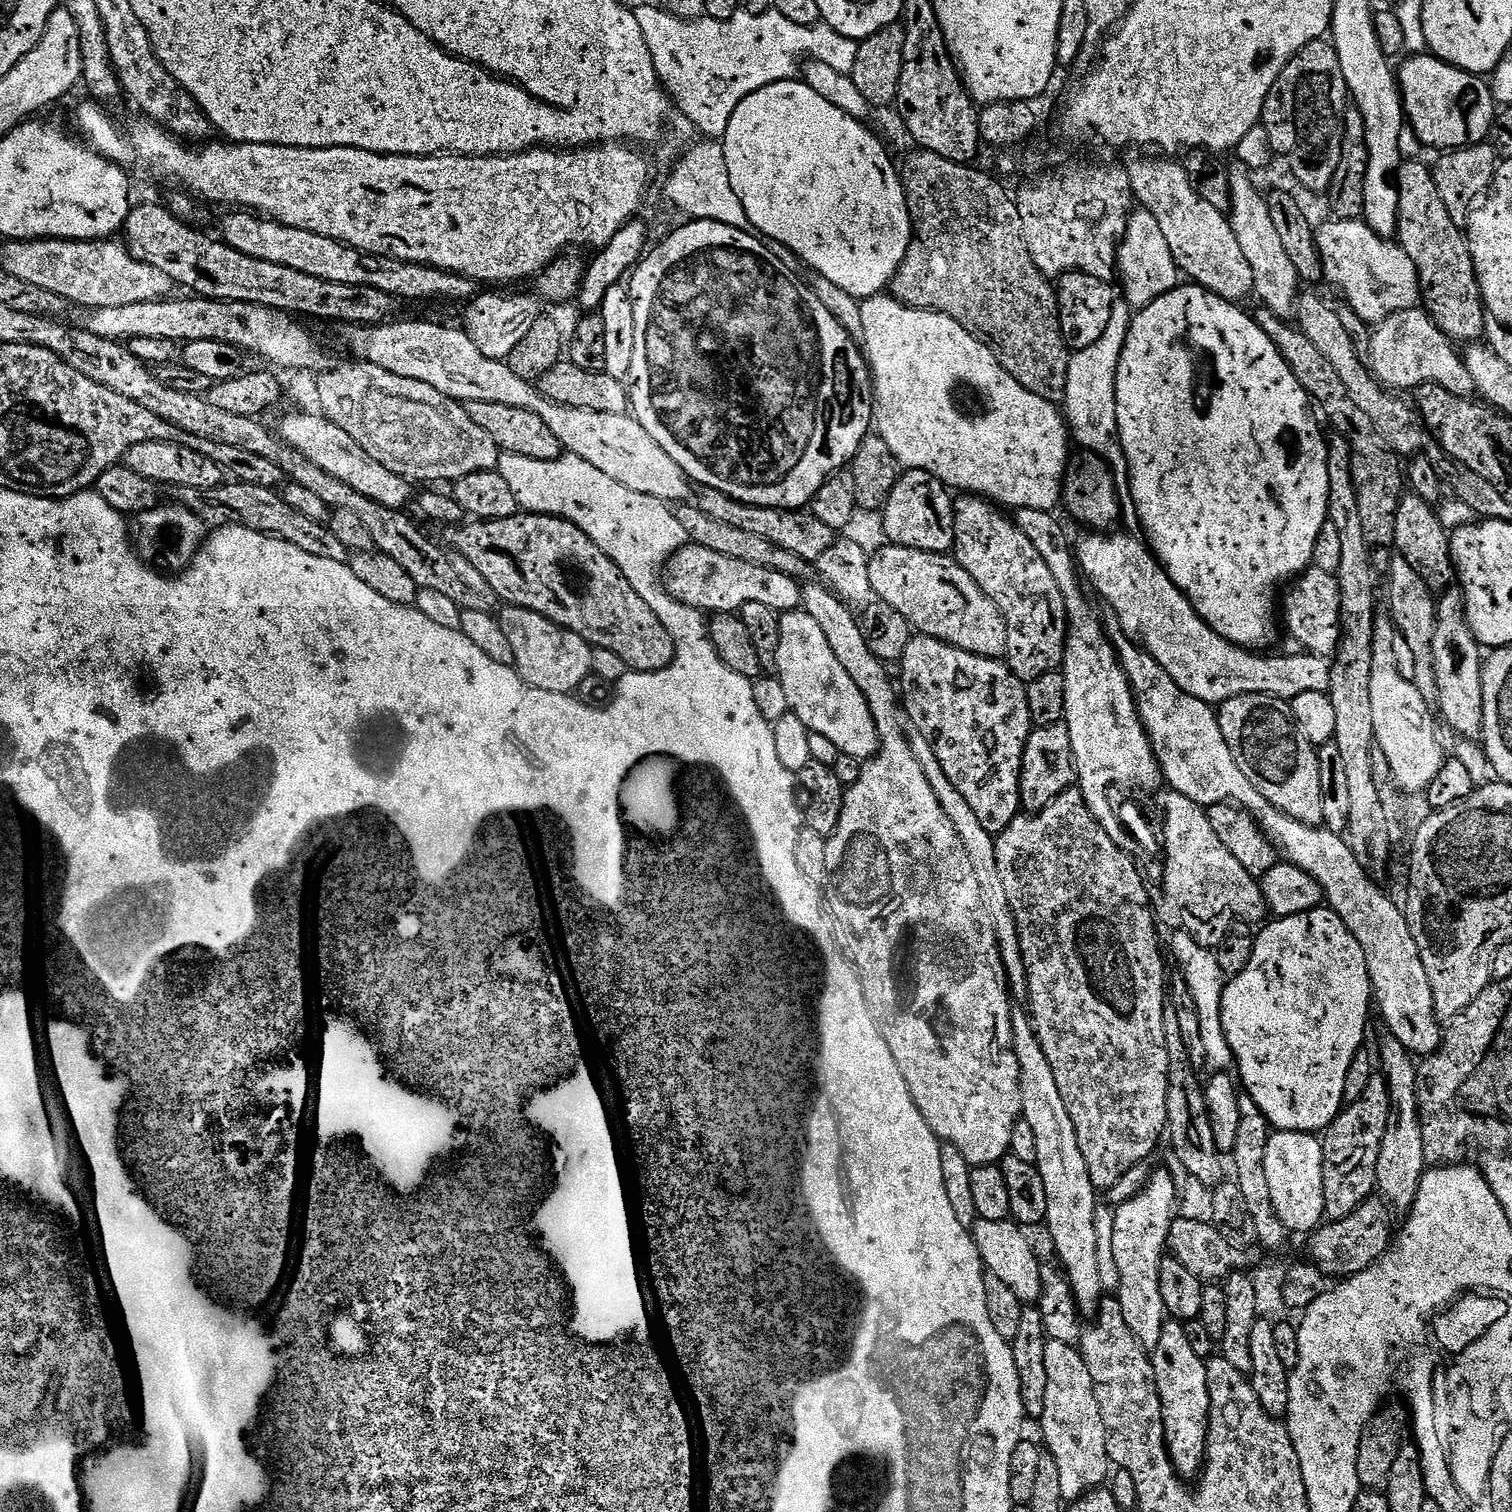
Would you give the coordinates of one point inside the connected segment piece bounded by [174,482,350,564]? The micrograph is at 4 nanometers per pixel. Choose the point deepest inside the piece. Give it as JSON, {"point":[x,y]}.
{"point":[262,509]}

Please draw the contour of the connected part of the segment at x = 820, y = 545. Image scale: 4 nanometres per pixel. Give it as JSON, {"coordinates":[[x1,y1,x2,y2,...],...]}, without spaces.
{"coordinates":[[722,490,697,491,694,500,700,508,710,509,712,517,718,522,724,522,729,526,734,526,735,529,746,530,747,533,753,533,757,537,766,538,774,546,788,550,809,562,822,558,822,554,838,539,838,532,831,529,830,526,826,526,826,523,822,522,810,510,744,504,741,500,735,500,726,494,722,494]]}

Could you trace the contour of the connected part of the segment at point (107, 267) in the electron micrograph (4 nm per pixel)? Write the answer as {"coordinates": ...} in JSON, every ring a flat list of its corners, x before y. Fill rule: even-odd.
{"coordinates":[[112,238,107,240,13,240,5,243,2,267,9,274,22,279,24,282,30,282,33,286,42,286,42,290,54,290,54,294,58,294,63,300,68,301,69,305,76,306,76,304,81,304,84,310,105,308,106,306,130,306,134,302,162,300,173,295,174,285,169,275,162,274,162,270,154,270,154,266,150,266,146,262,138,262,138,258,131,256,123,243,117,242,117,244,115,244,116,242,117,241]]}

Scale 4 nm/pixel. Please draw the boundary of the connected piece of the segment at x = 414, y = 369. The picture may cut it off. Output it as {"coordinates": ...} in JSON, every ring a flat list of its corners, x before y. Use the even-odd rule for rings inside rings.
{"coordinates":[[398,320,349,327,348,348,356,355,353,357,366,364,382,366,382,370,390,370,390,374,398,374,398,378,426,382,426,386,434,386,434,390,450,400,494,402,530,410,550,426,565,453,590,462,590,466,598,466,602,474,614,478,614,482,622,482,626,490,638,490,638,494,650,494,650,498,665,502,684,502,693,495,693,481,689,480,682,466,678,466,678,462,674,462,674,458,670,458,670,454,666,454,666,450,642,430,635,416,578,410,574,406,556,404,543,396,533,381,518,378,505,361,486,358,486,354,474,346,468,333,459,327,447,328,428,320]]}

